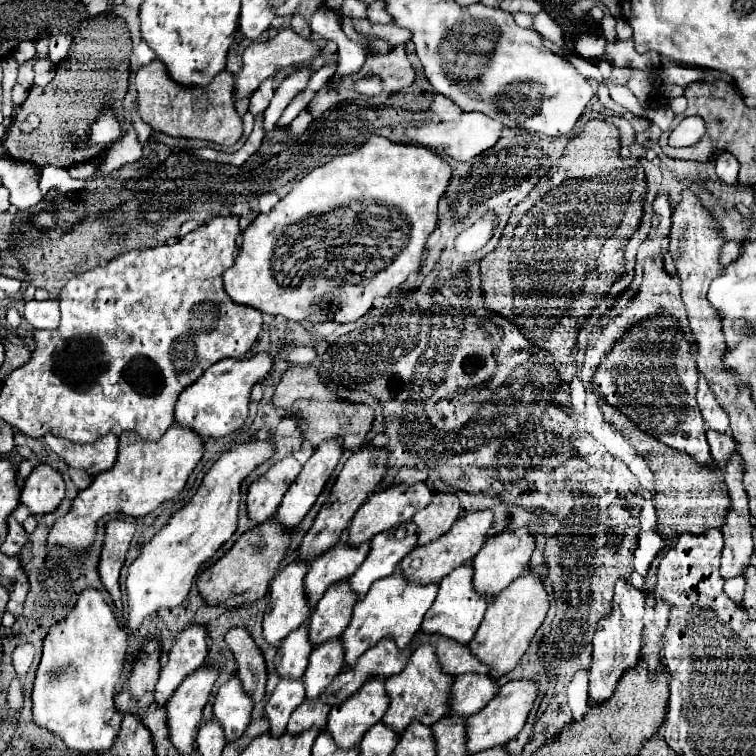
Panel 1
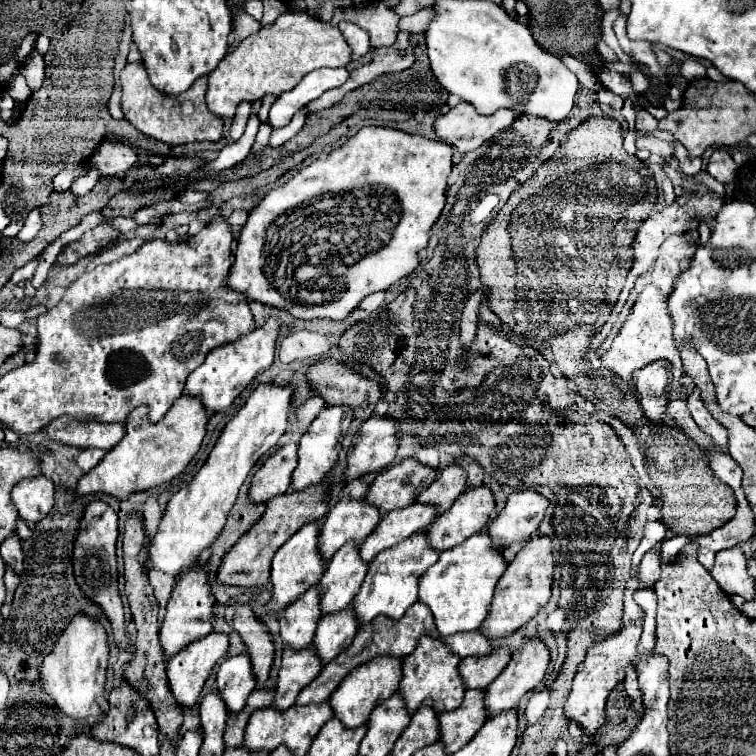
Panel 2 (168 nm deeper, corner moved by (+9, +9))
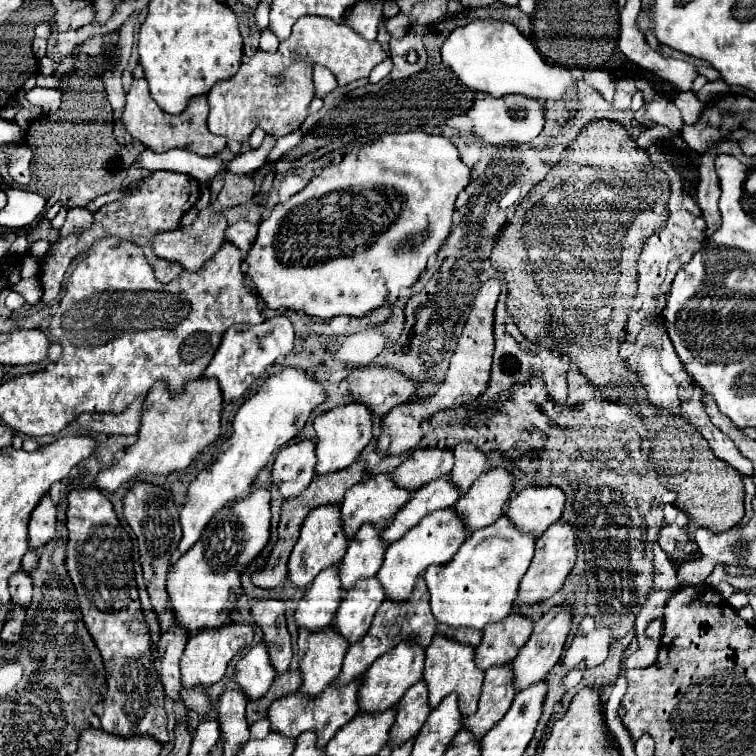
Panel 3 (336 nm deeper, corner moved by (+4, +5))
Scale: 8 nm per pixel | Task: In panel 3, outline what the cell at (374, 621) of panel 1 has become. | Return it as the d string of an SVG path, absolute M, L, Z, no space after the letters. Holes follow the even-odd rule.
M445 508L437 510L429 516L425 516L415 528L411 528L401 540L393 542L383 558L383 566L377 572L377 578L385 590L385 598L391 598L399 604L407 602L411 598L411 592L415 590L415 582L423 572L433 564L445 564L453 558L453 554L459 550L459 546L465 542L467 532L463 528L463 522L457 518L455 510Z

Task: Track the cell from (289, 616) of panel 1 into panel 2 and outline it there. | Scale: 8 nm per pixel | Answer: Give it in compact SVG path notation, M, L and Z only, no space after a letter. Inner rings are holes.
M308 522L276 552L276 556L272 560L272 574L270 574L274 596L272 596L272 602L268 604L268 610L272 610L272 612L284 610L290 602L300 598L310 586L318 584L318 580L322 578L324 568L326 568L326 562L322 560L322 556L318 552L318 536L320 536L318 524Z

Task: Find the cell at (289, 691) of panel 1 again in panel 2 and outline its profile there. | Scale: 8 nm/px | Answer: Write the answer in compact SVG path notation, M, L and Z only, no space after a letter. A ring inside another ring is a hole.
M312 644L302 650L294 650L286 646L282 654L282 666L278 672L274 706L278 710L290 708L296 702L302 688L306 688L320 674L322 666L324 664Z

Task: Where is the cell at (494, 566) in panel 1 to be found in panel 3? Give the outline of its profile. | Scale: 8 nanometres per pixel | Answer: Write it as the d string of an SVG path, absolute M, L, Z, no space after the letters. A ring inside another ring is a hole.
M523 488L511 502L505 512L513 520L519 532L531 532L537 538L561 518L565 504L565 494L555 488Z

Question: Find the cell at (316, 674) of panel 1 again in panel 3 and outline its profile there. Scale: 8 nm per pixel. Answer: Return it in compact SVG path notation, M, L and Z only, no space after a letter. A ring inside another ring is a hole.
M377 578L359 580L359 584L355 584L343 596L333 620L333 628L347 640L347 644L359 642L367 634L371 620L383 600L385 594Z

